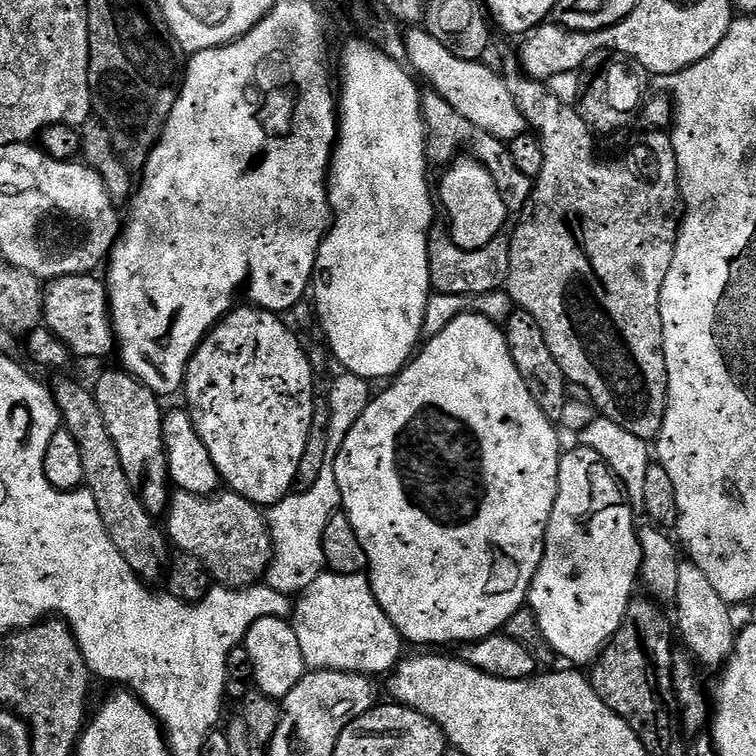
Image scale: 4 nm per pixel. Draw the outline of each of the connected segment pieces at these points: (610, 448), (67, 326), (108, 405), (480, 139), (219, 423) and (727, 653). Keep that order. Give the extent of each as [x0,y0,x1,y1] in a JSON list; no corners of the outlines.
[[558,398,652,518],[43,274,117,360],[94,370,170,518],[420,90,534,214],[182,306,314,506],[674,562,737,669]]

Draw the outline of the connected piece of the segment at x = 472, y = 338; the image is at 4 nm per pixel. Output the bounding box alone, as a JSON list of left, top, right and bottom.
[334,310,561,646]

